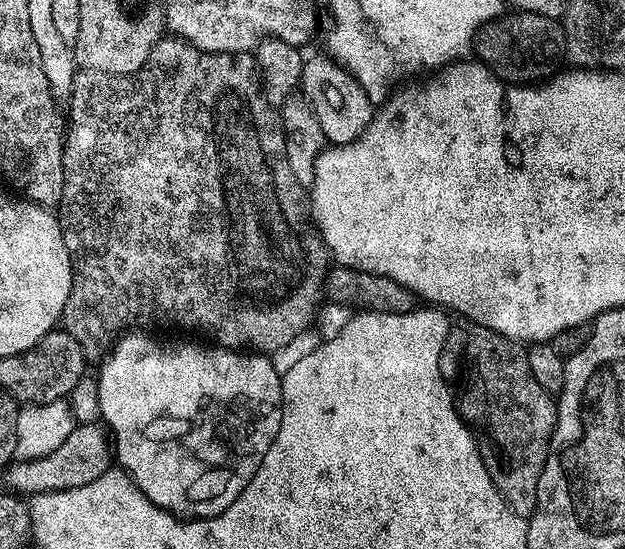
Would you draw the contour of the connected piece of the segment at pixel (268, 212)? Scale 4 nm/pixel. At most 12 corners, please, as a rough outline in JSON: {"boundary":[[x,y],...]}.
{"boundary":[[250,52],[75,71],[61,327],[273,354],[332,257]]}

